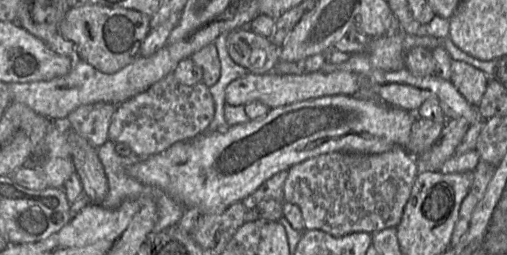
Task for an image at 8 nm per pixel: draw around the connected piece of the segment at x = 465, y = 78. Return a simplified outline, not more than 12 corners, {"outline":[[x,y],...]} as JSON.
{"outline":[[451,62],[450,82],[478,106],[490,79],[465,62]]}

